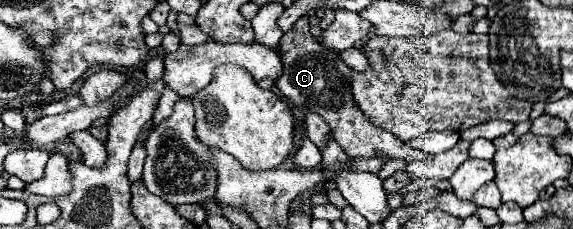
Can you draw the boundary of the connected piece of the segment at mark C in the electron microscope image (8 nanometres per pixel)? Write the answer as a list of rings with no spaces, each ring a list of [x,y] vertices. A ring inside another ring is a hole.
[[[300,16],[300,20],[282,36],[280,44],[278,44],[278,52],[282,54],[282,62],[284,62],[284,74],[280,76],[280,80],[276,82],[280,94],[284,94],[288,100],[294,102],[296,108],[300,106],[306,106],[310,108],[312,112],[320,114],[324,118],[324,122],[330,126],[330,132],[334,136],[334,140],[342,146],[342,150],[350,156],[350,158],[370,158],[370,156],[384,156],[384,160],[404,160],[406,164],[410,162],[416,162],[416,160],[426,160],[426,154],[420,152],[420,150],[414,150],[412,146],[396,140],[390,132],[384,132],[380,128],[374,128],[366,116],[356,108],[354,100],[352,100],[352,94],[348,92],[350,88],[350,68],[340,60],[340,54],[338,52],[328,52],[324,46],[320,46],[316,42],[316,38],[312,36],[310,32],[310,20],[308,16]]]

